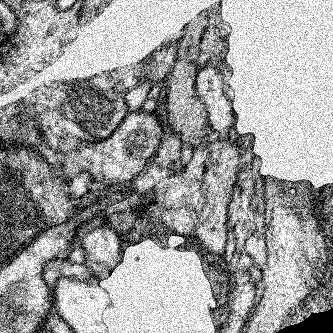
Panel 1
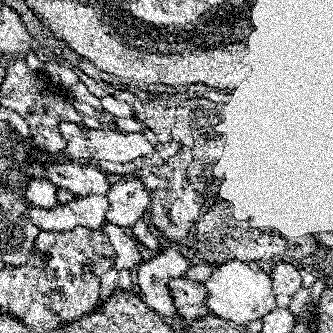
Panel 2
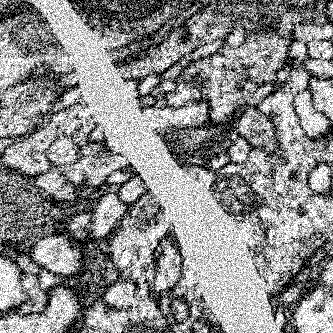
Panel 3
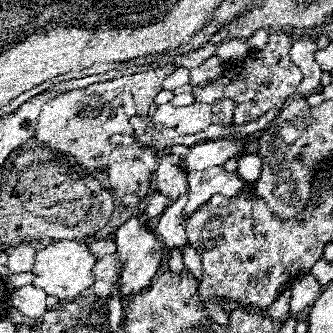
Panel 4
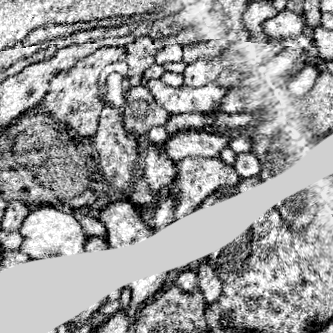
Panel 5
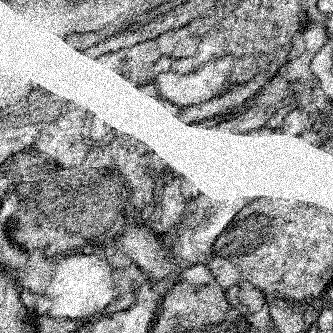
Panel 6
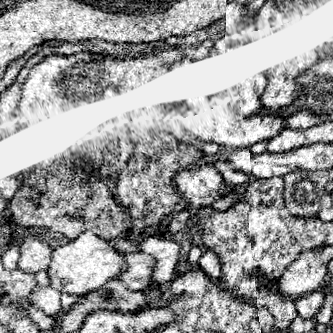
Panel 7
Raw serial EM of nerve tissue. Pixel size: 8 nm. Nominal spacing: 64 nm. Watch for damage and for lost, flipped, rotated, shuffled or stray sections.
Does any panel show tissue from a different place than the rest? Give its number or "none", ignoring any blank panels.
none

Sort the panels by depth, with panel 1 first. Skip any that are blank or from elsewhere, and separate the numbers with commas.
1, 3, 6, 5, 4, 2, 7

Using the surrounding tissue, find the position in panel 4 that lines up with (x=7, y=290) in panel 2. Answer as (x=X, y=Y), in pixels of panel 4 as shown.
(x=291, y=252)

